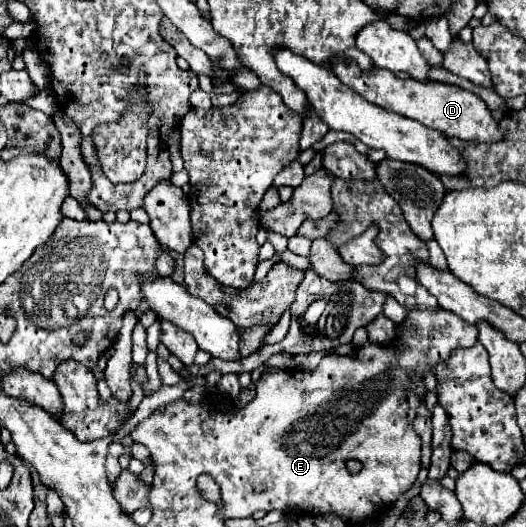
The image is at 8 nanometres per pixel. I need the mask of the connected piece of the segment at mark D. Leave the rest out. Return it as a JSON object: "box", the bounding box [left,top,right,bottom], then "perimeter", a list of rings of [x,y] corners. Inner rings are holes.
{"box":[332,59,504,143],"perimeter":[[[338,59],[332,65],[332,71],[344,85],[352,87],[366,101],[380,105],[386,111],[400,113],[408,119],[414,119],[430,129],[438,129],[448,137],[456,137],[460,141],[470,141],[470,143],[496,143],[504,139],[504,133],[500,131],[498,121],[492,117],[486,103],[472,91],[464,91],[460,87],[438,83],[438,81],[416,83],[414,79],[398,79],[384,69],[376,69],[372,71],[372,75],[360,75],[362,71],[356,67],[356,63],[344,63],[342,59]]]}

